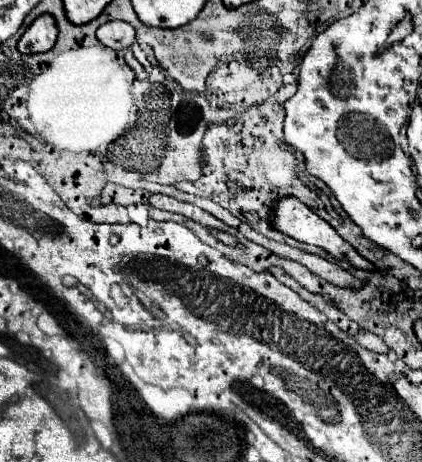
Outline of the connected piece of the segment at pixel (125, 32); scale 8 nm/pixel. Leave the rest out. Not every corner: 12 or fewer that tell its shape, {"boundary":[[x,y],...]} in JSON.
{"boundary":[[108,22],[96,36],[112,50],[134,44],[128,22]]}

